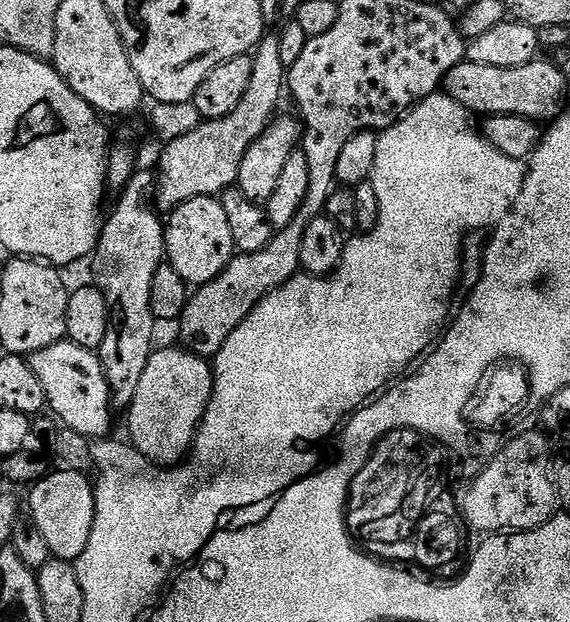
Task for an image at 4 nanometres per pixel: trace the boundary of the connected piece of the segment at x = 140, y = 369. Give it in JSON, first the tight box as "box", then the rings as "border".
{"box":[92,172,166,411],"border":[[[135,172],[129,185],[121,190],[122,198],[114,214],[105,218],[98,248],[92,254],[93,284],[104,295],[110,308],[110,326],[100,350],[110,399],[115,410],[126,411],[136,395],[150,354],[156,349],[152,311],[152,279],[166,261],[166,227],[163,218],[154,214],[150,189],[155,188],[155,174]]]}

